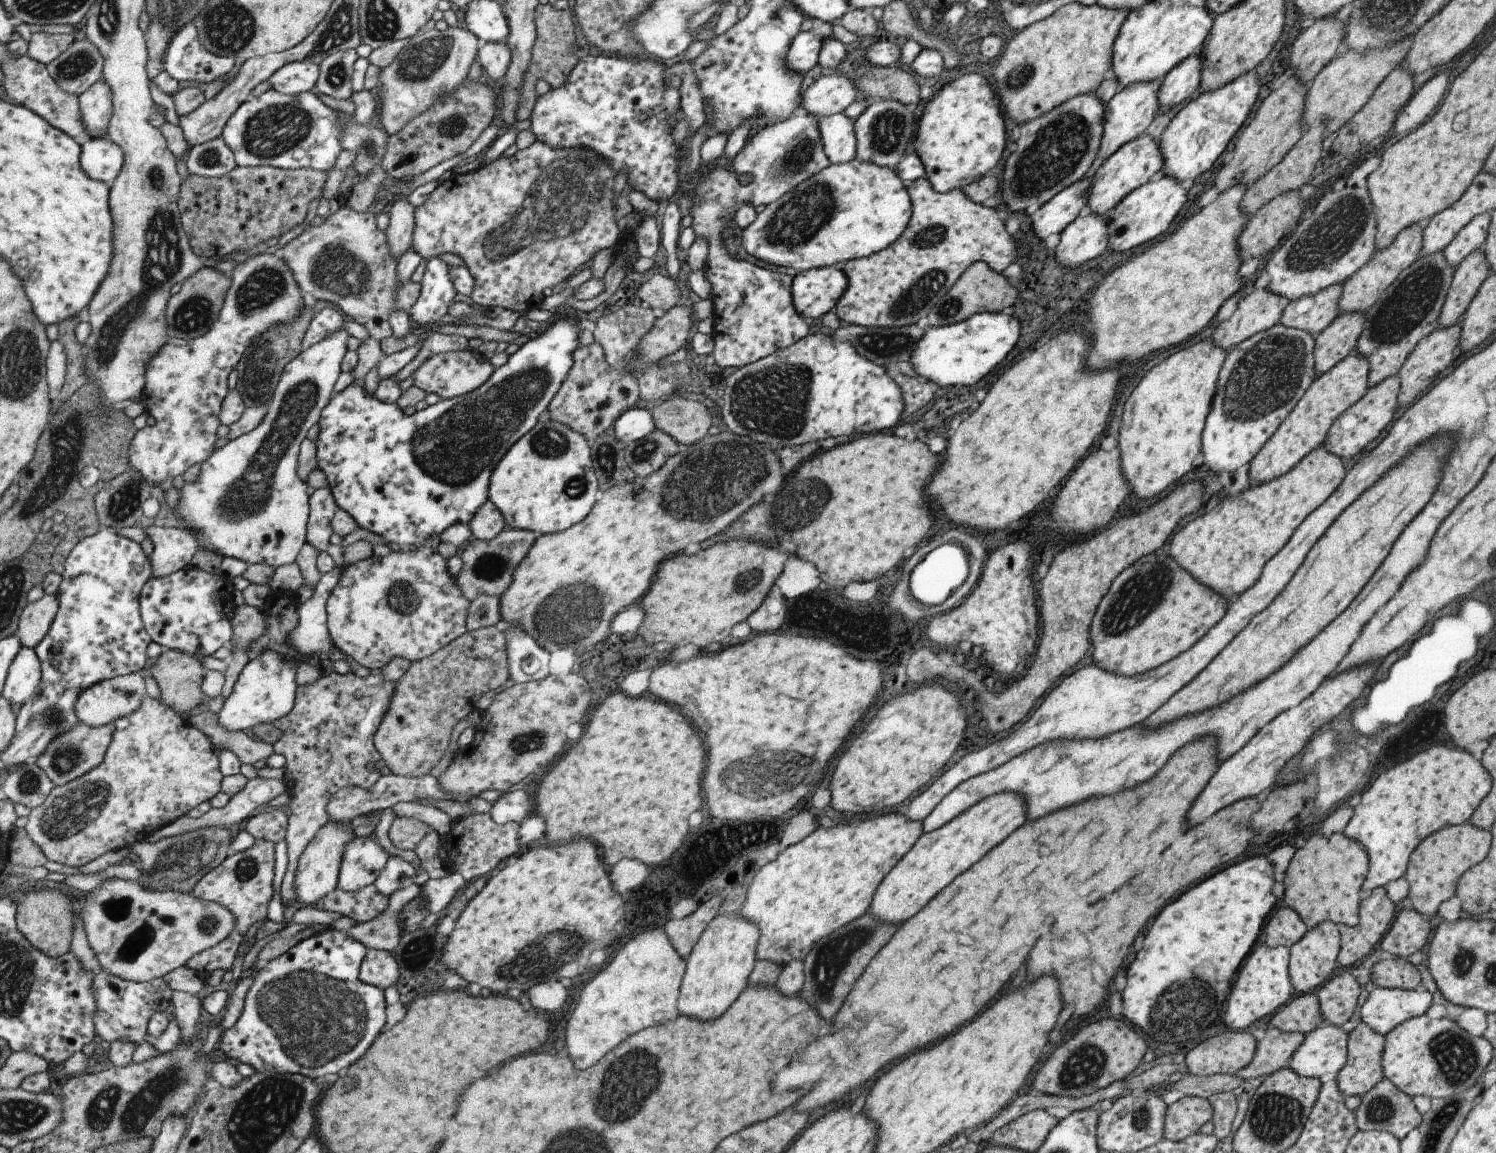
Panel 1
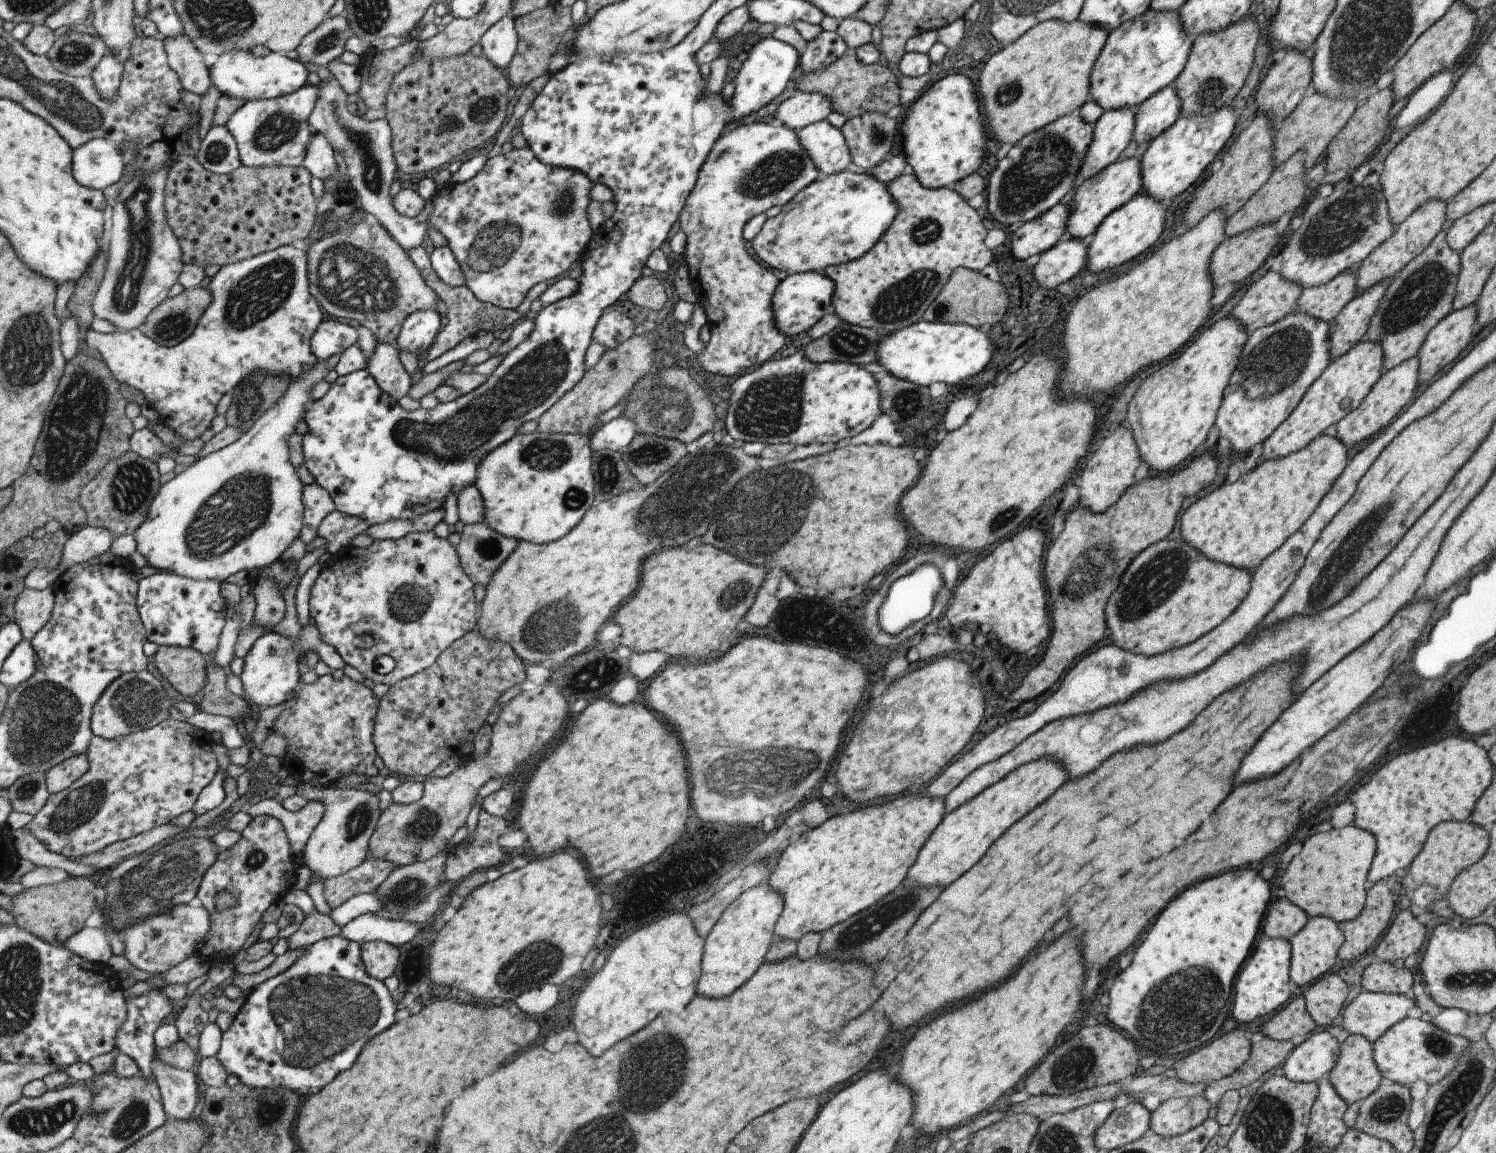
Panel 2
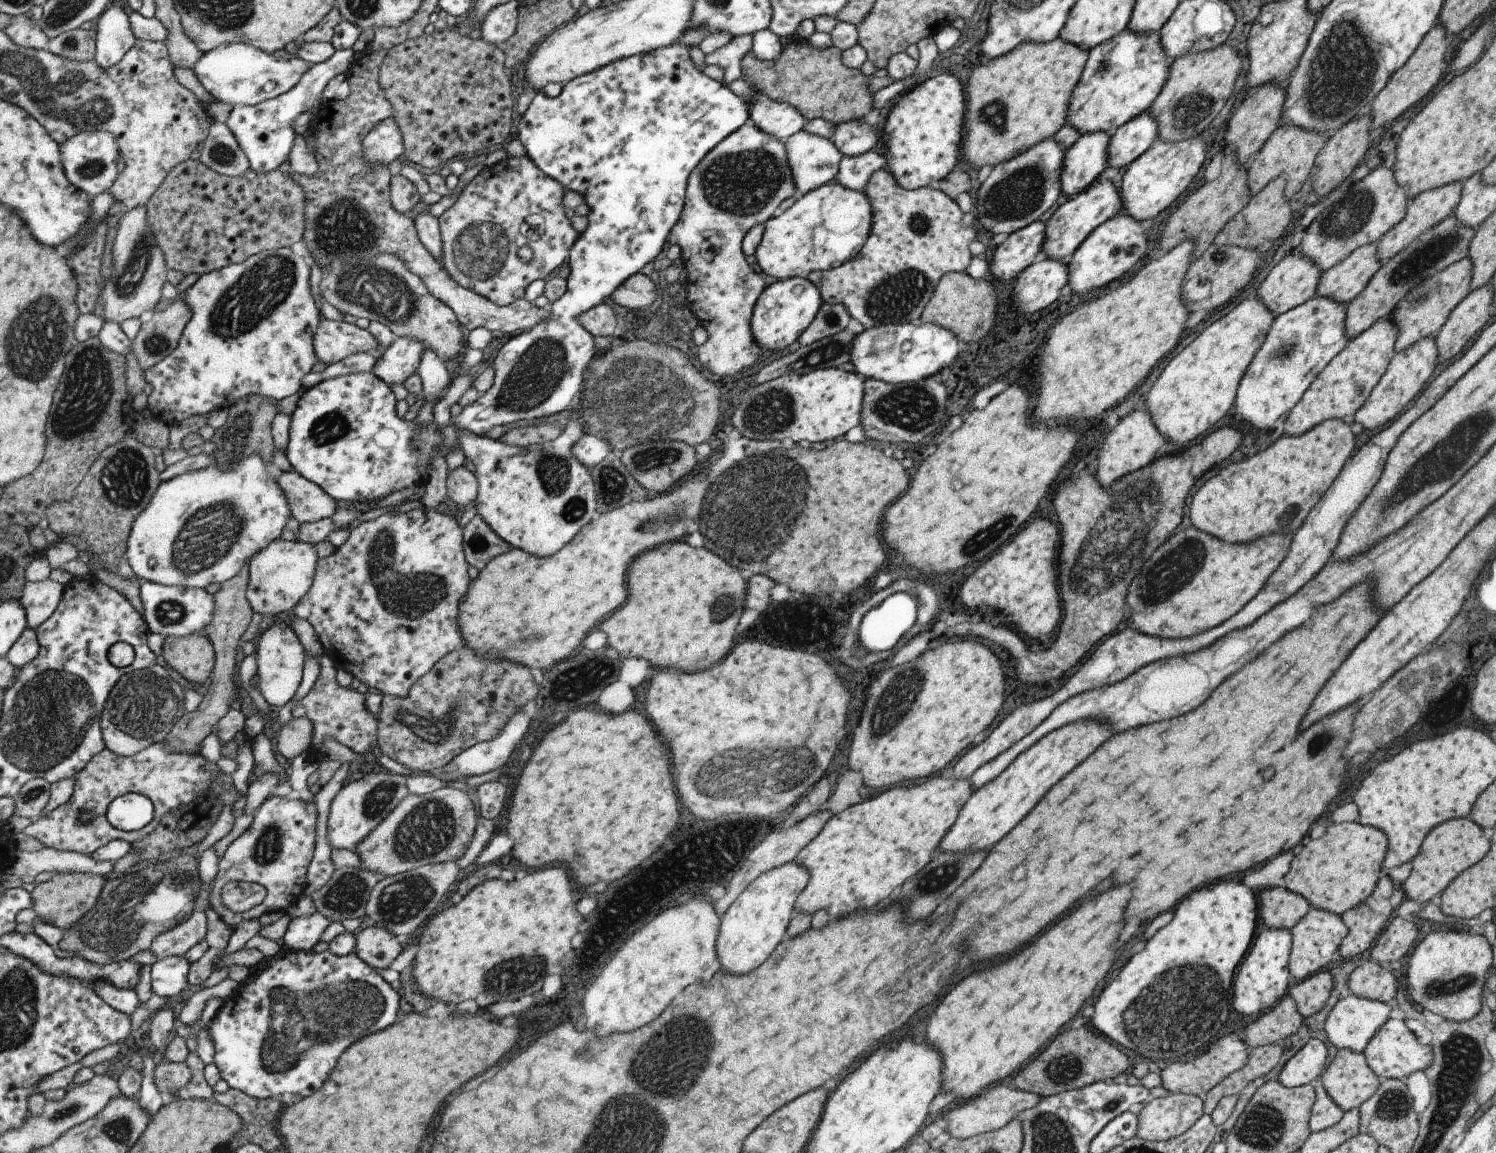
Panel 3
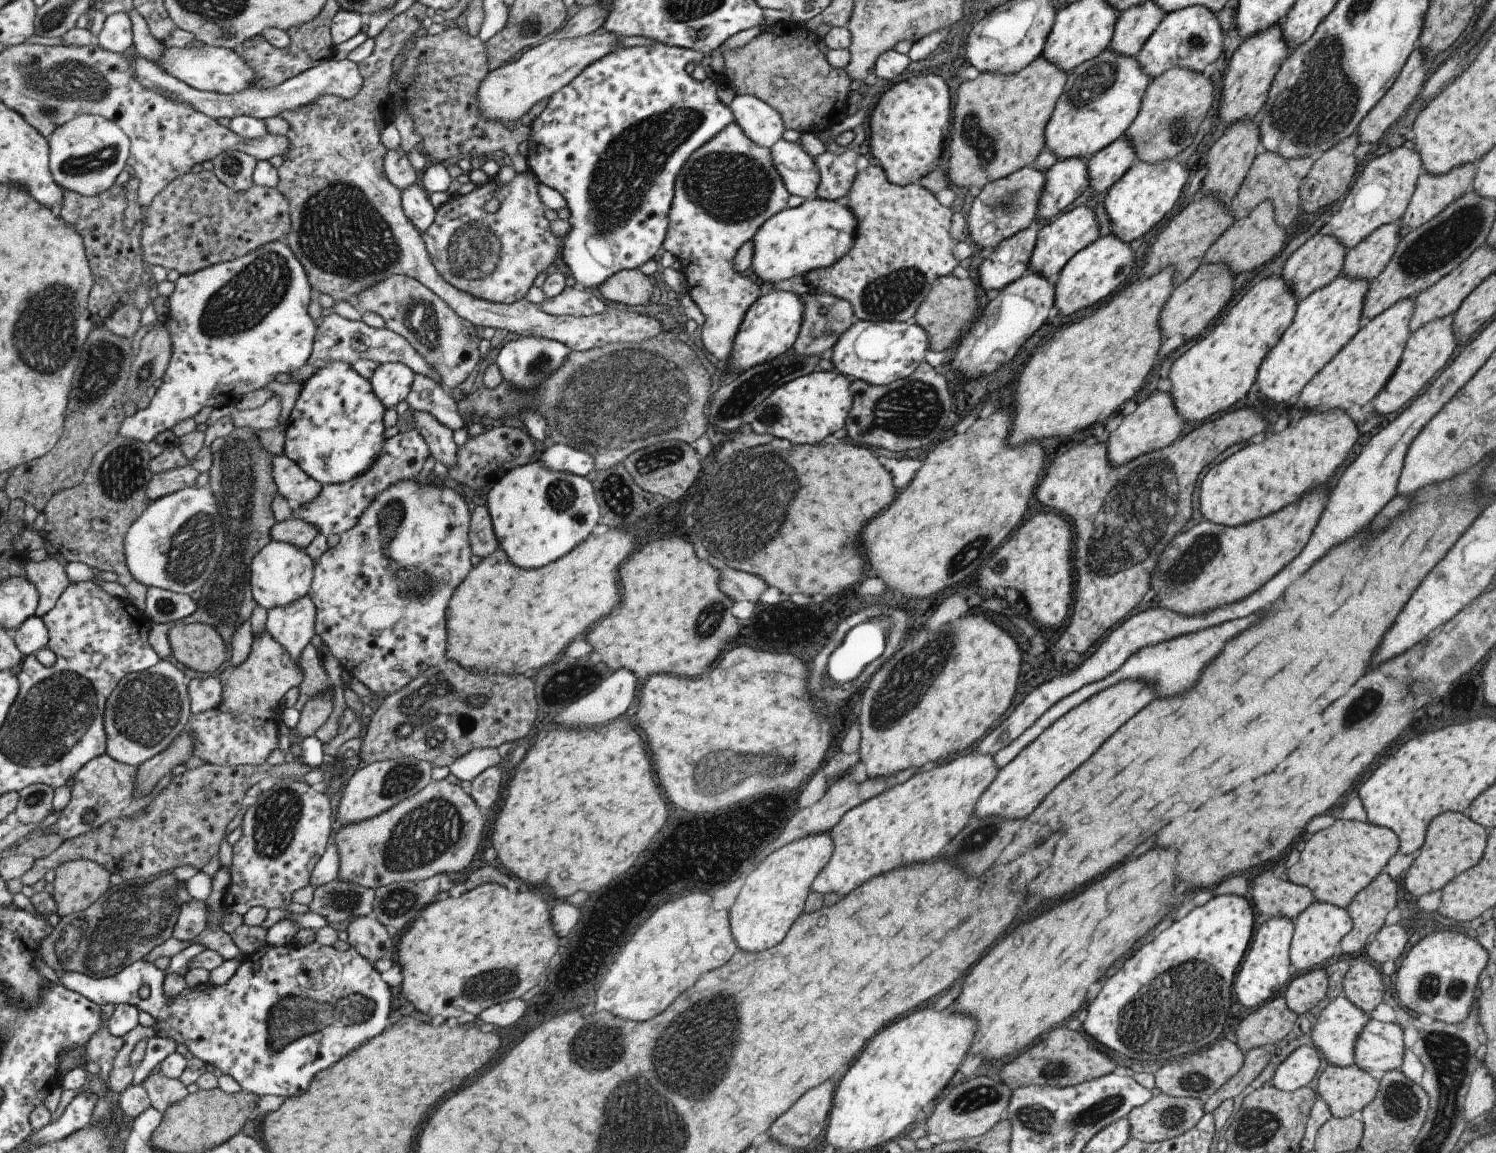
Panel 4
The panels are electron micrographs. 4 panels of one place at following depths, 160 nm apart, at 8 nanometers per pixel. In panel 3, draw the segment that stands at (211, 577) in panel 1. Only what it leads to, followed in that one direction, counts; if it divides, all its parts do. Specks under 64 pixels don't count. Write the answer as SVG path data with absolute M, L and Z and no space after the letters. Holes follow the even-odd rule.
M142 580L139 596L145 612L144 618L148 621L151 632L162 634L164 637L186 637L204 632L204 628L215 618L215 596L203 589L162 585Z

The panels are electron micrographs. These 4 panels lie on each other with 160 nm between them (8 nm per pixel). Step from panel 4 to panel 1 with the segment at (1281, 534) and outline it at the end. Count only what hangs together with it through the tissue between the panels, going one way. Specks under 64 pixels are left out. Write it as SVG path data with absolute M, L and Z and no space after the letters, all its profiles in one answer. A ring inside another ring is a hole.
M1149 554L1132 562L1109 585L1099 600L1089 625L1090 644L1093 646L1092 661L1099 668L1121 676L1142 675L1169 659L1191 648L1217 620L1223 618L1227 600L1222 594L1215 594L1211 588L1197 584L1187 572L1177 566L1174 558L1165 554Z

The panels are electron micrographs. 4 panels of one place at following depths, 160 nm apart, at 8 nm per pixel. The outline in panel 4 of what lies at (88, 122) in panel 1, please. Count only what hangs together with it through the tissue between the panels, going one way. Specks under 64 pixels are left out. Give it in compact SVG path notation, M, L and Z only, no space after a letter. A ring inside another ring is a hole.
M118 12L108 15L97 42L108 51L123 54L133 45L133 22L129 14Z

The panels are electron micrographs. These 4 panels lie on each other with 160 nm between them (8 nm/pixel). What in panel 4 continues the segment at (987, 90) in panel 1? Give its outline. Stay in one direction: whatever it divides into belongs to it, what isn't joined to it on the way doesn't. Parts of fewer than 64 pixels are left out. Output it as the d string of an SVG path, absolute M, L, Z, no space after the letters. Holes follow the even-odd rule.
M939 75L911 76L886 85L877 95L878 100L873 104L869 117L869 144L870 151L879 167L883 169L885 178L894 185L915 183L922 176L937 168L939 155L946 144L950 129L951 100L947 85Z

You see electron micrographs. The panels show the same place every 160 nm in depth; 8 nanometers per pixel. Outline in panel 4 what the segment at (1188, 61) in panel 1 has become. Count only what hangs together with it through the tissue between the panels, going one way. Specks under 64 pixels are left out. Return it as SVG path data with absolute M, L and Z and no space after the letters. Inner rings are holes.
M1121 136L1105 149L1087 158L1088 185L1095 192L1103 192L1117 182L1135 162L1133 148L1124 136Z

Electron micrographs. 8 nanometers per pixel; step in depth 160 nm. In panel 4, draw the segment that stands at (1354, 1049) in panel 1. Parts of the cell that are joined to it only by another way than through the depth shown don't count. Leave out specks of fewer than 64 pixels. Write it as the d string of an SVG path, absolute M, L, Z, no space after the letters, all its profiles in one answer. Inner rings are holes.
M1328 1064L1317 1078L1315 1095L1327 1105L1332 1118L1344 1119L1361 1112L1374 1099L1379 1085L1354 1064L1348 1067Z

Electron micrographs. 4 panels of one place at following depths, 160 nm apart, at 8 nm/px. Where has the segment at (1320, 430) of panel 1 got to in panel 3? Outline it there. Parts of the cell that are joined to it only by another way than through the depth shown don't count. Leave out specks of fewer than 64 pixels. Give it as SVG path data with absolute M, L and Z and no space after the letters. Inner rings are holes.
M1387 317L1376 320L1361 334L1349 339L1345 348L1315 376L1297 404L1288 412L1283 427L1286 437L1302 435L1317 423L1327 419L1349 420L1367 400L1372 388L1379 382L1389 361L1393 358L1397 331L1396 324Z

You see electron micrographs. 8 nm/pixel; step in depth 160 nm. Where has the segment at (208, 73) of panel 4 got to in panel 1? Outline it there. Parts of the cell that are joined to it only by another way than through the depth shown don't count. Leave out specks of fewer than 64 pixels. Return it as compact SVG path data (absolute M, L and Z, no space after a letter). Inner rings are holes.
M295 61L277 69L269 78L271 88L296 95L313 90L320 79L320 65L313 61Z

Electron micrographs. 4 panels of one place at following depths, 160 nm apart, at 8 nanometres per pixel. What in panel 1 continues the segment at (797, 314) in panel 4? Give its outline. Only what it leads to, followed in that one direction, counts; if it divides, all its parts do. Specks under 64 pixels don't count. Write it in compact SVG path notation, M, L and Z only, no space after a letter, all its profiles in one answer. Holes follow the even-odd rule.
M819 267L798 272L791 281L793 308L800 317L819 318L833 310L847 286L847 277L835 267Z

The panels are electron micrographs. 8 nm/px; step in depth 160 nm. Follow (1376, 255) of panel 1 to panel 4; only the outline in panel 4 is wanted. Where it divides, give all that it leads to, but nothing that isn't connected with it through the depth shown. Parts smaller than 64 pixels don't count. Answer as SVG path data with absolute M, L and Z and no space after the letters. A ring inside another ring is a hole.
M1463 163L1445 174L1421 172L1409 204L1398 220L1402 236L1439 214L1449 203L1471 189L1475 171L1475 163Z

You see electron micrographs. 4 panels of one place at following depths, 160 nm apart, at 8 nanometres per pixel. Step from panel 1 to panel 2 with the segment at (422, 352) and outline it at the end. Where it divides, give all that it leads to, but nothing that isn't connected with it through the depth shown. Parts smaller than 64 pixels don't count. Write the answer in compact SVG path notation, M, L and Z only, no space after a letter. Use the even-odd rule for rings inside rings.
M419 245L405 251L409 260L411 260L415 265L415 268L420 272L425 284L435 292L439 298L440 304L443 304L443 308L445 309L445 323L443 323L443 328L439 329L439 333L436 334L435 340L426 350L428 362L437 358L440 354L447 352L456 344L459 344L464 336L471 336L477 331L493 333L495 330L502 331L504 328L511 329L515 324L521 322L521 320L531 316L530 313L522 315L521 313L516 312L515 309L503 310L499 307L490 305L489 303L482 303L473 296L472 292L464 284L454 287L445 284L432 269L428 253L427 245Z

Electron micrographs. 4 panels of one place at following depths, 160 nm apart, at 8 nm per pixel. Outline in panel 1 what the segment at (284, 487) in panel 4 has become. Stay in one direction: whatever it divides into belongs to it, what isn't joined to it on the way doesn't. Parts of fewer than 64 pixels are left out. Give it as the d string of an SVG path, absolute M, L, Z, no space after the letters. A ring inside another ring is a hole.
M327 487L312 491L310 495L310 519L309 522L307 522L307 538L305 538L305 542L311 544L318 553L322 550L325 551L327 548L328 538L332 533L330 520L335 509L336 504L334 503L334 498Z

